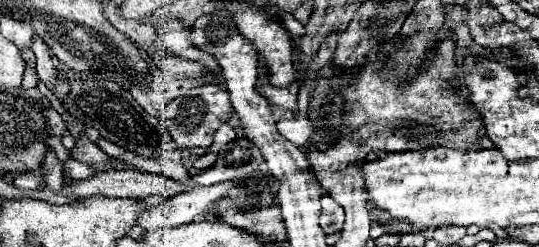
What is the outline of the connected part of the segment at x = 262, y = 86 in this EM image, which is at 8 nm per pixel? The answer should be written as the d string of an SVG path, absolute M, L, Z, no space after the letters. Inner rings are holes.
M261 70L255 88L257 88L257 92L259 92L271 106L289 108L291 112L297 114L297 110L299 110L299 106L297 106L299 82L293 82L293 84L287 86L287 88L275 88L275 86L269 82L269 72L267 72L267 70Z

